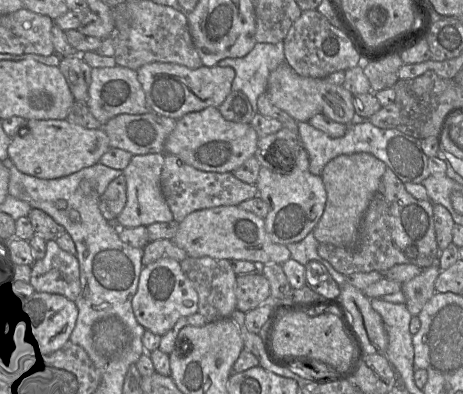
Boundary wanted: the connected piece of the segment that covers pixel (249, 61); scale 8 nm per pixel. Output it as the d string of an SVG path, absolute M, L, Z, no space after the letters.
M283 42L256 43L244 57L226 58L218 66L229 66L235 70L232 91L243 92L250 100L254 114L258 112L257 100L266 92L268 77L285 62Z

